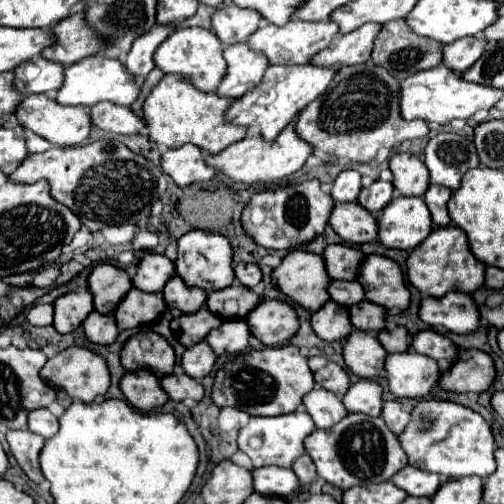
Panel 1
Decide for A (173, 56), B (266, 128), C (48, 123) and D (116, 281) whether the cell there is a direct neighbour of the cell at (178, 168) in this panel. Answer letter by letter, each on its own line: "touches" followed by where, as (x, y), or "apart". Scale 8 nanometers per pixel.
A: apart
B: apart
C: apart
D: apart

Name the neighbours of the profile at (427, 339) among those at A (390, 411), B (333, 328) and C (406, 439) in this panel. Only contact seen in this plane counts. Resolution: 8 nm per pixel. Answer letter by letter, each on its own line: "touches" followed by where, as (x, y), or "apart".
A: apart
B: apart
C: apart

